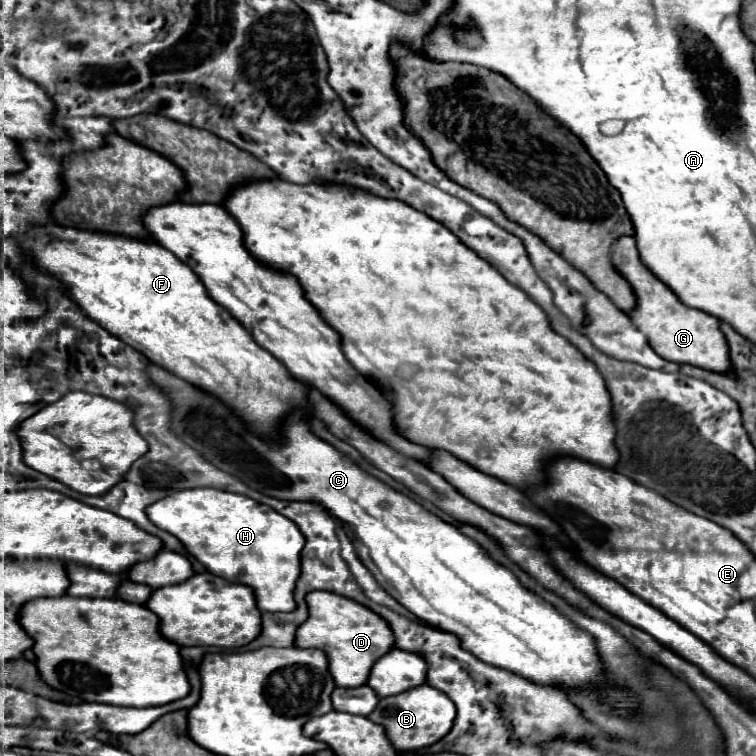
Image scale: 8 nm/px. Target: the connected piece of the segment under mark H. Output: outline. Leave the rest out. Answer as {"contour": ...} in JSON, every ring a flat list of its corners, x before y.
{"contour":[[198,487,184,489,152,503,152,507,148,507,148,519,162,531,178,537,188,553,208,571,252,587,260,611,278,613,296,609,292,591,300,575,304,535,296,523,268,505,260,505,246,495]]}

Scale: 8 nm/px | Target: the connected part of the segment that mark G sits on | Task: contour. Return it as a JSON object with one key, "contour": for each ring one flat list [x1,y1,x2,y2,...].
{"contour":[[620,237,616,241,614,249,614,267,622,273,622,277,634,287,638,307,630,315,636,329,640,329,652,349,660,353,660,357,674,361,674,363,688,363,706,371,718,371,724,375,724,371,732,371,732,361,728,359,728,345,720,331,720,321,700,309,686,307,676,293,666,287,640,259,640,253,636,249,636,241,632,237]]}

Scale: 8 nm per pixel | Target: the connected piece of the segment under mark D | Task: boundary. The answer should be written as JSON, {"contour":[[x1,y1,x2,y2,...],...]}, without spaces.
{"contour":[[312,591,306,595,306,603,308,619,296,629,294,645,302,649,322,649,328,655,328,669,334,677,336,687,364,685,374,661,384,655,388,647,394,645,388,623,376,613,372,613,368,607,330,591]]}

